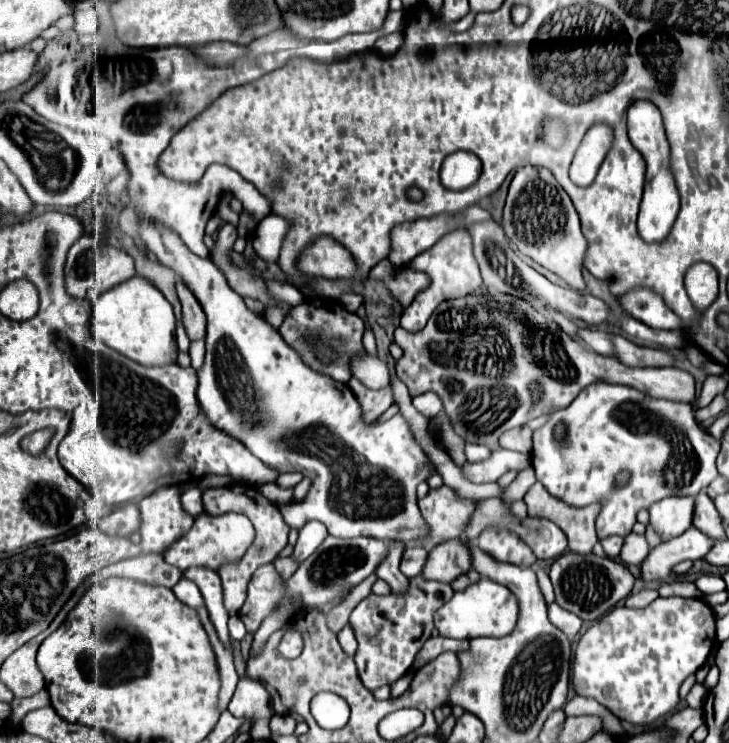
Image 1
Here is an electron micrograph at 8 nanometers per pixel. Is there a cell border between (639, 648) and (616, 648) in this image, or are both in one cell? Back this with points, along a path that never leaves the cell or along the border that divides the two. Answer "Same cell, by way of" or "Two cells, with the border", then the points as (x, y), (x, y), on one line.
Same cell, by way of (632, 657), (605, 663), (605, 652)

